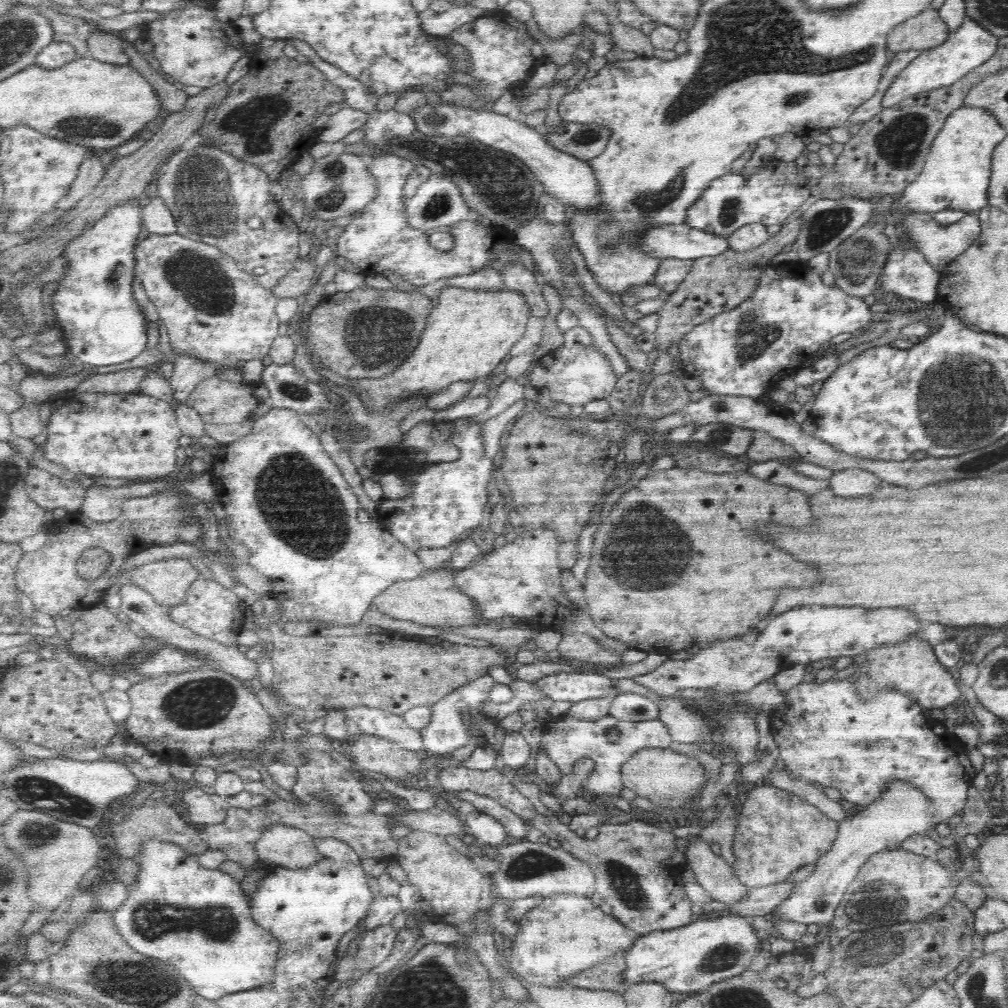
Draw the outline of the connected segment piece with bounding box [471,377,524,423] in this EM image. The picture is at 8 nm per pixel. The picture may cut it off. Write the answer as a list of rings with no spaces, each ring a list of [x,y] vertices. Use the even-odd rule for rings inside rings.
[[[501,377],[500,386],[498,383],[496,395],[491,398],[489,407],[482,414],[476,414],[471,418],[474,419],[474,423],[487,422],[505,412],[507,408],[516,404],[523,397],[524,386],[520,385],[514,378]]]

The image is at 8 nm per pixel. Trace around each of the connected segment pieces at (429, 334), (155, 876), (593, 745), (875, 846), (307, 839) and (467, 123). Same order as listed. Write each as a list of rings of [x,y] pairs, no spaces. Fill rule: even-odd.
[[[445,287],[436,295],[435,307],[428,315],[420,342],[410,360],[382,378],[347,379],[322,368],[324,379],[352,389],[366,410],[374,414],[390,414],[394,404],[428,398],[446,390],[454,382],[485,380],[492,370],[508,356],[510,349],[524,336],[531,316],[525,296],[515,290],[480,291]]]
[[[149,839],[144,840],[141,846],[140,856],[134,857],[141,866],[138,880],[128,890],[128,898],[110,913],[124,940],[140,954],[180,964],[178,968],[186,970],[182,972],[184,978],[194,990],[198,990],[200,996],[208,1000],[270,984],[274,980],[274,966],[278,962],[278,940],[250,916],[250,901],[240,888],[240,882],[219,868],[201,867],[196,856],[186,854],[172,842]]]
[[[566,714],[555,717],[551,727],[546,728],[545,731],[542,728],[539,748],[544,749],[544,753],[552,760],[552,763],[556,764],[562,775],[570,774],[574,764],[581,759],[592,760],[595,765],[594,770],[582,785],[590,794],[596,794],[597,798],[605,800],[608,796],[620,794],[620,790],[625,787],[620,768],[632,758],[632,755],[646,748],[669,748],[672,741],[668,729],[658,719],[644,722],[618,721],[615,716],[609,714],[598,720],[589,721],[578,720]],[[614,727],[619,730],[619,739],[608,741],[606,732]]]
[[[903,780],[886,782],[884,794],[868,805],[866,810],[838,822],[837,838],[832,846],[822,852],[822,856],[813,863],[805,879],[796,884],[790,897],[780,903],[773,913],[765,915],[765,919],[773,925],[780,918],[808,925],[832,921],[850,883],[870,856],[886,850],[894,843],[901,843],[909,836],[927,835],[928,830],[935,829],[938,824],[933,822],[930,807],[929,798],[913,784]]]
[[[272,824],[255,844],[260,862],[282,868],[308,868],[322,860],[312,837],[288,824]]]
[[[427,103],[410,114],[418,132],[426,135],[456,137],[464,136],[478,140],[484,145],[503,150],[522,160],[531,169],[550,198],[560,200],[564,205],[578,210],[594,210],[600,204],[600,187],[594,169],[586,161],[576,159],[551,146],[533,128],[491,109],[473,110],[453,104],[428,105]]]

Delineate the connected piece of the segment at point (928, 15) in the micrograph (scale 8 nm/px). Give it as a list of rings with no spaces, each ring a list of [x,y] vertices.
[[[928,6],[925,11],[894,27],[886,37],[885,46],[895,53],[914,55],[946,42],[949,33],[939,11]]]

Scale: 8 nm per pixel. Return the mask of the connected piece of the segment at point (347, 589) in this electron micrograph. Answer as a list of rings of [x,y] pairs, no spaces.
[[[273,407],[257,418],[250,433],[222,448],[210,473],[217,500],[228,516],[228,535],[248,548],[250,556],[244,563],[269,578],[271,594],[281,599],[288,622],[316,620],[320,621],[318,628],[361,625],[366,610],[372,608],[370,602],[381,591],[427,572],[416,553],[392,533],[376,522],[362,524],[358,520],[358,497],[324,451],[318,435],[303,424],[294,410]]]

